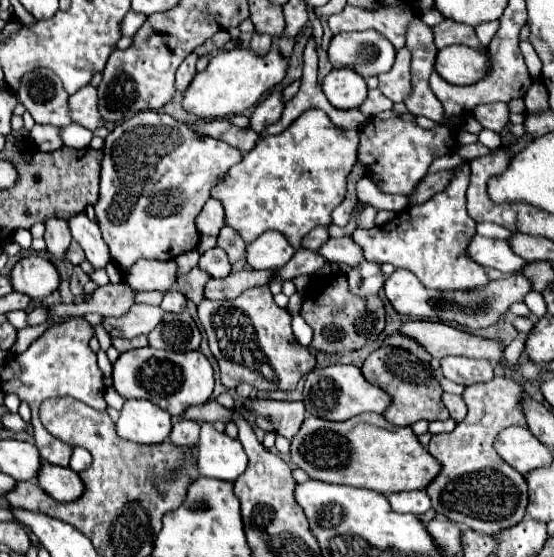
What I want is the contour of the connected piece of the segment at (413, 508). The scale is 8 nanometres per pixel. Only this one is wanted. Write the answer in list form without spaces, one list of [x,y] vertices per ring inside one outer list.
[[[402,491],[388,495],[388,501],[398,513],[426,513],[430,509],[430,497],[426,491]]]

